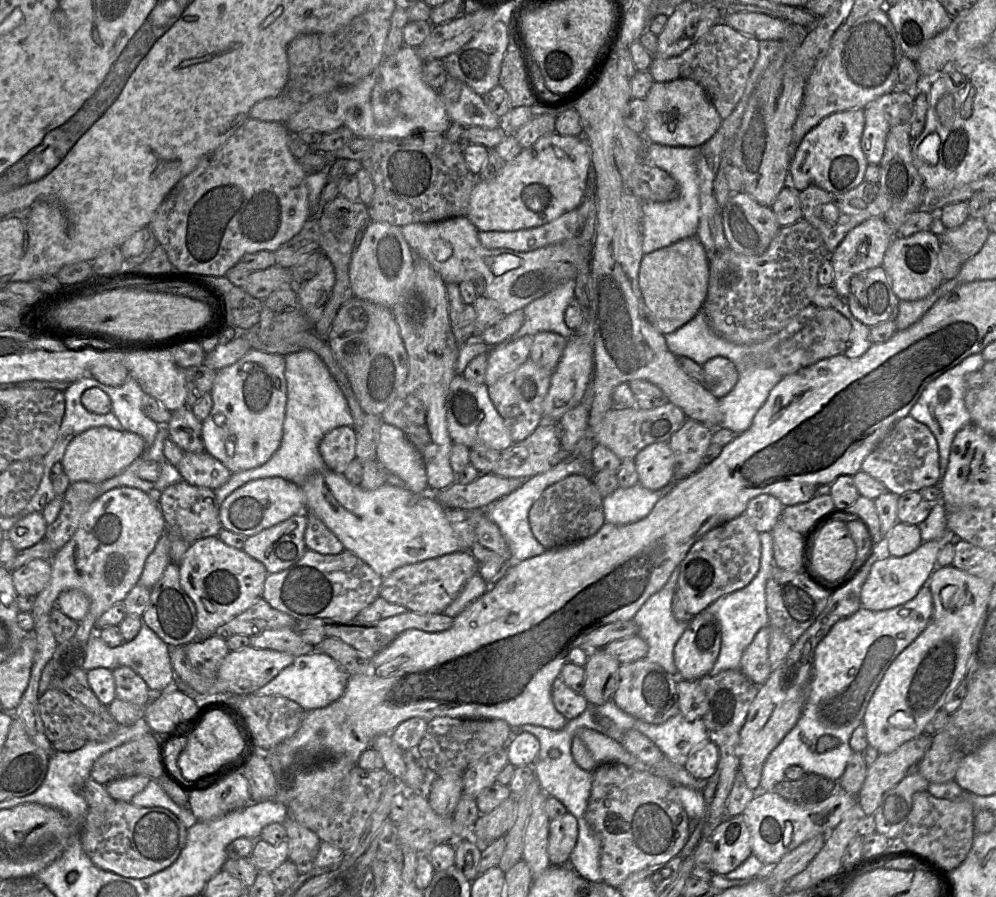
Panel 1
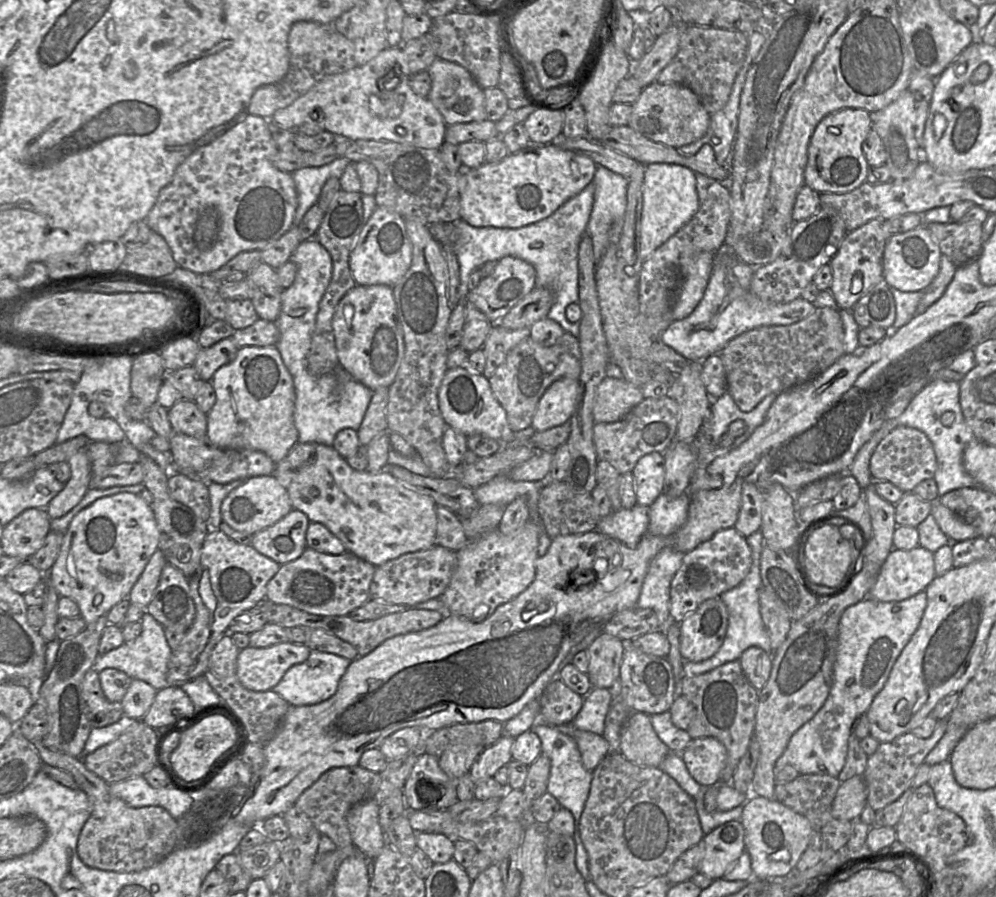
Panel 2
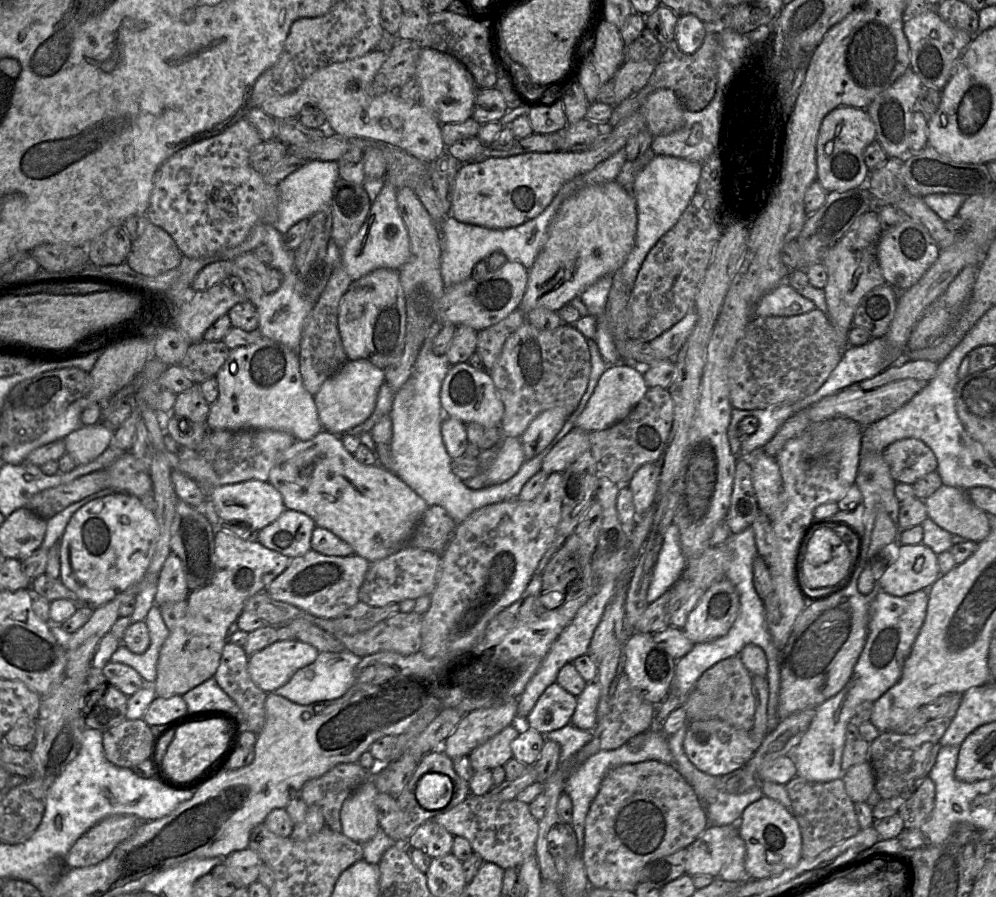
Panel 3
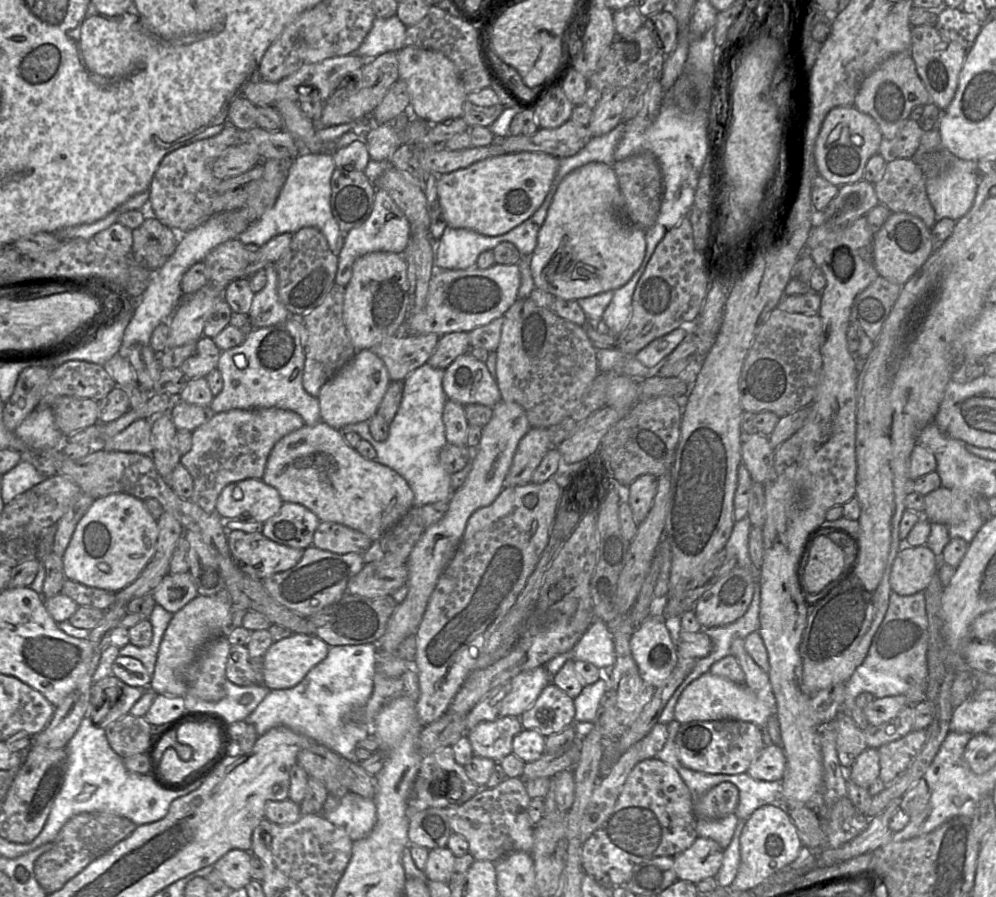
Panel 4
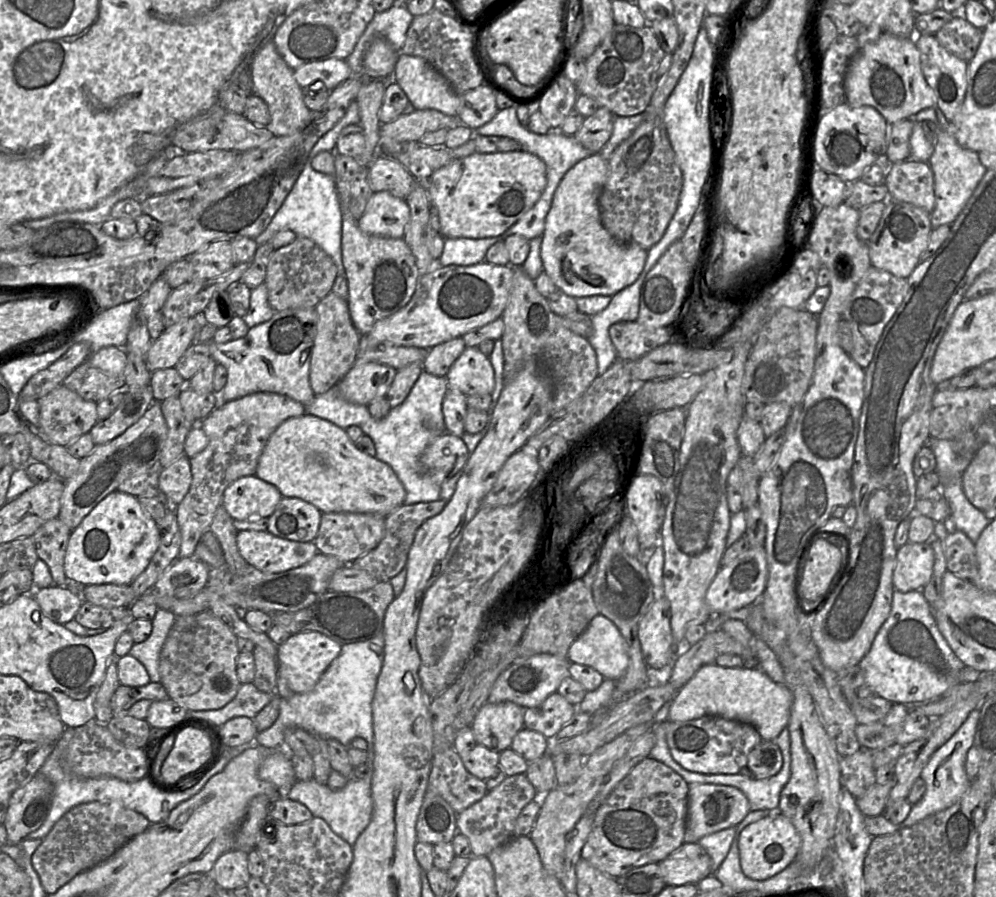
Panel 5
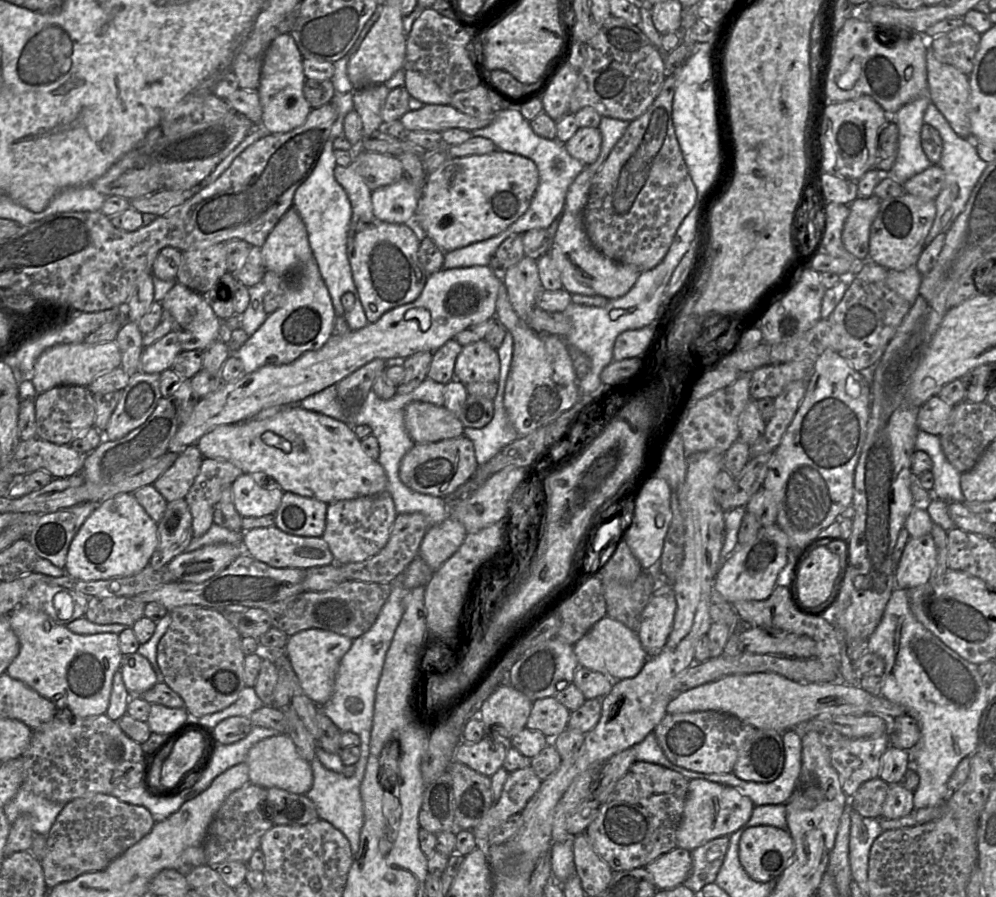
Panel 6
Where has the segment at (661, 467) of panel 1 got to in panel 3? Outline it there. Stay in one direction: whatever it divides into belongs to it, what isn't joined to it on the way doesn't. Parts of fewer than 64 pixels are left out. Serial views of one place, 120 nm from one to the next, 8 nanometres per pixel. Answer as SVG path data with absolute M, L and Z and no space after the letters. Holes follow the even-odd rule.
M646 463L636 470L627 484L632 493L636 517L654 506L657 499L658 477L658 463Z

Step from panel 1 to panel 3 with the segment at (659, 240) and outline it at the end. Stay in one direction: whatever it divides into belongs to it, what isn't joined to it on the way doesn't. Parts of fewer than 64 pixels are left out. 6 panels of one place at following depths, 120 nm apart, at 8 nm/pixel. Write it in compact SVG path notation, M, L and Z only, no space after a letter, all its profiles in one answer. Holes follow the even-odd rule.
M665 155L655 157L636 176L631 189L637 206L635 245L620 268L622 281L633 288L638 272L649 251L669 231L685 211L697 192L702 164Z

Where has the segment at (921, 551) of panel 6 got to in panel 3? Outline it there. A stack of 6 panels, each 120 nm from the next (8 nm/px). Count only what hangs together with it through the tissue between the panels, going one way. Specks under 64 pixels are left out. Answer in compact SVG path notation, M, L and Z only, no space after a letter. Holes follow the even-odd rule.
M924 544L900 545L894 561L882 573L880 591L904 597L921 589L929 589L940 577L937 554Z

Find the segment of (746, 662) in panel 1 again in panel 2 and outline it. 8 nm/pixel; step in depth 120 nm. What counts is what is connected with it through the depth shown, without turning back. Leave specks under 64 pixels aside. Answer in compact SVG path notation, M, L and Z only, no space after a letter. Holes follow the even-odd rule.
M753 646L742 653L739 662L750 684L760 691L770 677L772 654Z

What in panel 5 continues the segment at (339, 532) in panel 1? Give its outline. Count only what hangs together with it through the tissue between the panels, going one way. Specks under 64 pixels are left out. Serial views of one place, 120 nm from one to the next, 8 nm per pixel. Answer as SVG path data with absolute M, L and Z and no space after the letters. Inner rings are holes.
M305 413L285 420L269 437L255 475L278 488L283 497L300 498L322 513L350 512L387 516L401 506L406 490L393 469L361 452L345 429Z

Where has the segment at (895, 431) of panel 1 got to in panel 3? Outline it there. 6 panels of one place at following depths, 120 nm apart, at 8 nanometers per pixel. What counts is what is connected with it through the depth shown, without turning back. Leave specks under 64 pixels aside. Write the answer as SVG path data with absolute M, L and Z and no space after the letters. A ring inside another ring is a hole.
M905 438L893 442L882 455L896 482L913 485L923 476L937 471L935 454L919 439Z

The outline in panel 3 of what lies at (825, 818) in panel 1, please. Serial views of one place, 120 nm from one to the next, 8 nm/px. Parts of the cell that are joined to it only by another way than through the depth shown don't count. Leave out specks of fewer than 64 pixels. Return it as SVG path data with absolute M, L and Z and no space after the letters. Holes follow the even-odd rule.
M869 761L852 766L841 779L847 794L854 803L866 802L875 789L875 776ZM763 796L746 807L737 827L746 847L748 878L762 879L780 874L802 858L802 835L797 819L789 809L771 798Z

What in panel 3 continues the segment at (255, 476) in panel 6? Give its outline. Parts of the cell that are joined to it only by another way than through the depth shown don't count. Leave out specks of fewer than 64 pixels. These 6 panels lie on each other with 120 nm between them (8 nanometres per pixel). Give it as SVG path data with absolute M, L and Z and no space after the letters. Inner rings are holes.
M248 480L216 486L210 490L210 499L221 521L243 522L257 531L274 522L287 509L281 493L268 481Z

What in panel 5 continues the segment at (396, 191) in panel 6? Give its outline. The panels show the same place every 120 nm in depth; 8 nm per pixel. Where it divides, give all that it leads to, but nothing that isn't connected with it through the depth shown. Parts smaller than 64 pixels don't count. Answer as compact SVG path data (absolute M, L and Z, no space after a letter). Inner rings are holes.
M380 191L372 194L357 225L369 235L403 238L409 219L410 210L406 200Z

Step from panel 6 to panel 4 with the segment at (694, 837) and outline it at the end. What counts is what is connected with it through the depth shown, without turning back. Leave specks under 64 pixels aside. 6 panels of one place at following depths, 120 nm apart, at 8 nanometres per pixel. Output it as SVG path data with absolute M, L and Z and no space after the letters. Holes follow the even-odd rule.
M723 782L705 792L693 806L697 819L719 820L734 813L738 802L738 788Z

